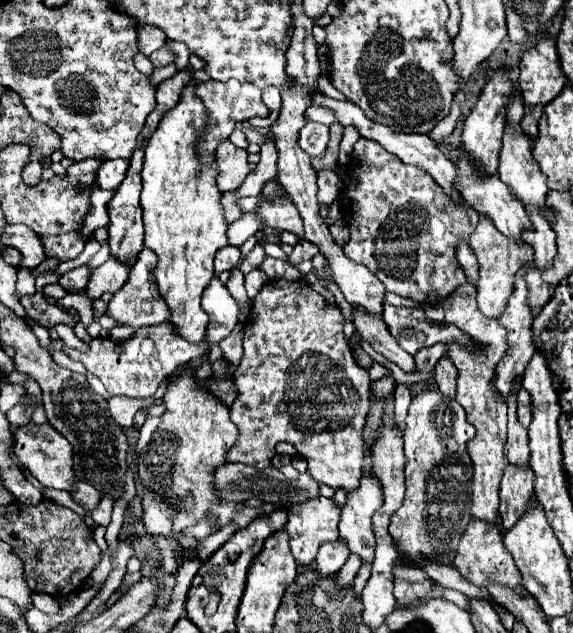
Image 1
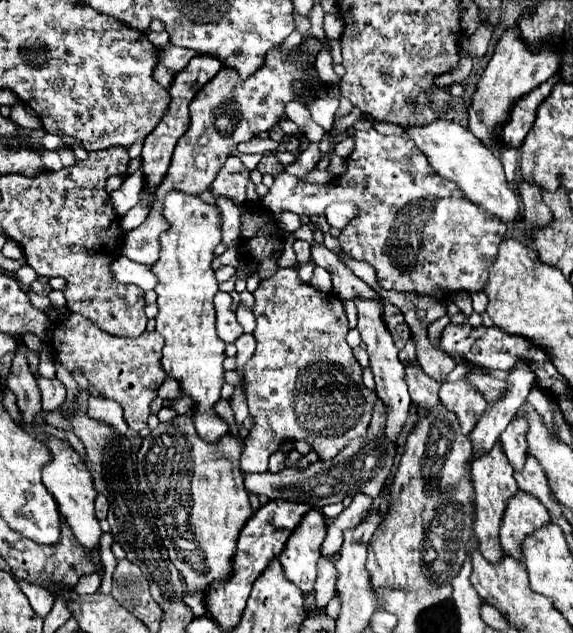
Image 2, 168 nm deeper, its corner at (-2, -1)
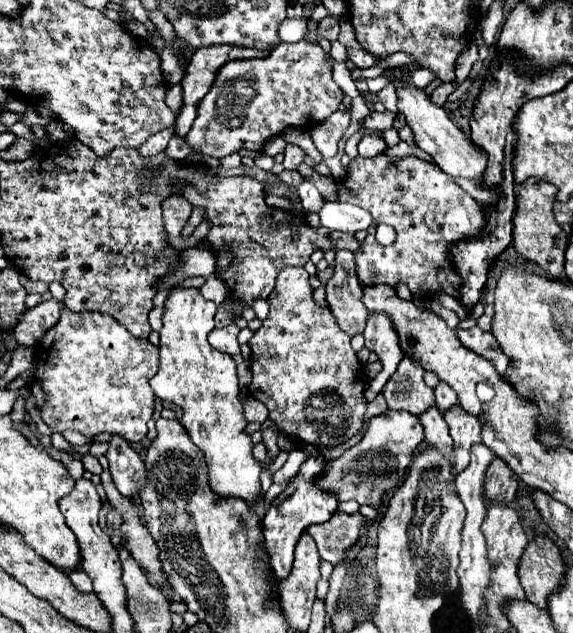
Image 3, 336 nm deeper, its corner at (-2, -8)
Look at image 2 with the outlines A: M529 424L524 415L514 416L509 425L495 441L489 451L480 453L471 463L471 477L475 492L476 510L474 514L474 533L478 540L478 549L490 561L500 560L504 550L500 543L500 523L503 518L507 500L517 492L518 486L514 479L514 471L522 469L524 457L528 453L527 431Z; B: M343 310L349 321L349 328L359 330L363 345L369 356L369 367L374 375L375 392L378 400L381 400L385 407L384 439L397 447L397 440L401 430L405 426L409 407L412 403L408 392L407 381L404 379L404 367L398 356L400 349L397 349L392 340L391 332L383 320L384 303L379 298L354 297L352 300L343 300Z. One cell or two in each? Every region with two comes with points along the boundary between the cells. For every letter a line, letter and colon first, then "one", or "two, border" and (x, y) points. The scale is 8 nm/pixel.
A: two, border (500, 439), (502, 450), (514, 470)
B: two, border (352, 299), (358, 317), (357, 327)

